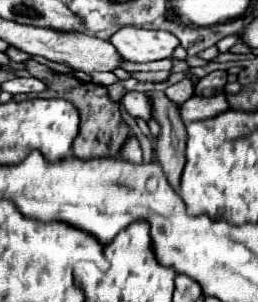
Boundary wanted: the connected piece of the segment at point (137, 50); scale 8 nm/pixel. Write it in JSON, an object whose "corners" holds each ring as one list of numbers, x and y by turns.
{"corners":[[134,26,120,28,110,42,116,46,120,58,128,62,154,62,162,58,172,58,176,46,176,38,164,30,144,30]]}

